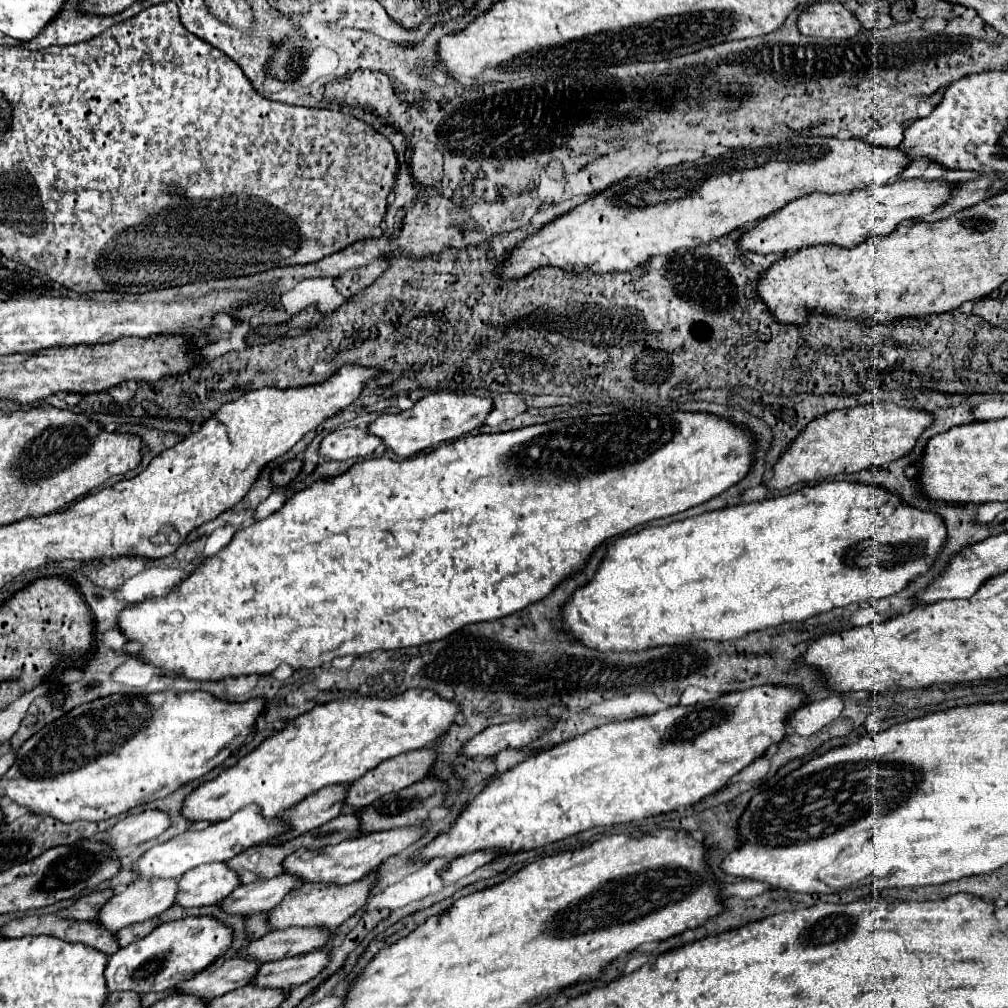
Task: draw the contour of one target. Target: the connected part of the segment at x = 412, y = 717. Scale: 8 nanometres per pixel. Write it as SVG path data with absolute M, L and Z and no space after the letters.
M409 689L395 697L349 697L341 701L331 701L317 705L305 715L287 721L287 725L263 741L253 753L243 757L235 767L223 771L217 779L203 783L195 789L183 803L183 815L191 821L221 821L233 815L235 811L255 803L261 807L265 817L281 815L285 809L291 809L307 795L317 793L325 785L333 783L353 783L357 777L363 777L369 769L375 769L381 761L391 757L423 749L433 745L443 733L455 725L455 717L461 713L455 701L445 701L441 695L425 689Z

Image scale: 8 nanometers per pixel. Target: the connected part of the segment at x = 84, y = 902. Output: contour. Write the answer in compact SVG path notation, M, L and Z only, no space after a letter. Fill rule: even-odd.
M95 891L91 895L79 897L71 907L59 911L61 917L71 917L71 919L83 919L83 921L93 921L99 917L101 907L113 897L113 891Z

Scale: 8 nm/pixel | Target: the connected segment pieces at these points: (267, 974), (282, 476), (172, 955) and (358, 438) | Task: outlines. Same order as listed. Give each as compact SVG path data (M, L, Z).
M311 951L305 955L287 957L281 961L263 963L253 985L291 989L293 985L303 985L315 979L331 961L329 951Z
M293 459L293 461L287 461L283 467L275 469L273 475L271 475L271 479L273 479L275 485L285 487L285 485L289 485L301 471L303 471L303 461L301 461L301 459Z
M209 915L183 917L161 923L153 933L135 941L109 957L105 979L111 991L135 991L139 995L175 989L187 975L207 969L217 957L223 957L233 945L233 929Z
M347 427L329 433L321 447L319 453L323 459L335 459L335 461L345 461L345 459L365 459L375 453L375 449L383 445L377 435L357 429L357 427Z

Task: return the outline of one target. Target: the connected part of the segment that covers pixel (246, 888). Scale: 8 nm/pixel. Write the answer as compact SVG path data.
M279 875L265 881L255 881L249 885L239 885L225 901L221 901L221 907L227 913L241 913L241 915L255 915L261 911L275 909L287 893L301 887L305 881L297 875Z

